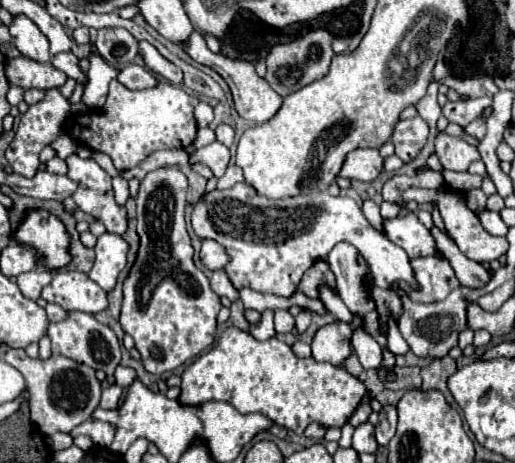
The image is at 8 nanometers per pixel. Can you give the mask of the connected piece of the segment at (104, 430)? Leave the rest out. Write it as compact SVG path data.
M85 420L81 422L81 426L75 426L69 434L73 438L79 434L87 434L95 446L109 446L115 436L115 426L107 422L99 422L99 420Z

